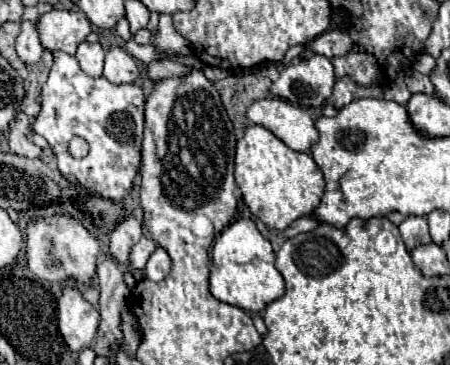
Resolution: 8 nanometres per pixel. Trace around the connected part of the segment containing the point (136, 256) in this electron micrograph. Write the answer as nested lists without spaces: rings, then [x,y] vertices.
[[[142,237],[141,242],[135,244],[133,250],[131,250],[131,266],[133,268],[143,268],[147,264],[153,248],[155,248],[153,240],[147,240],[147,238]]]

